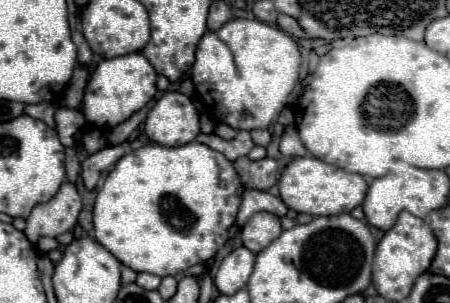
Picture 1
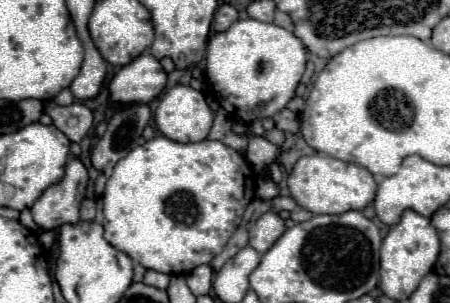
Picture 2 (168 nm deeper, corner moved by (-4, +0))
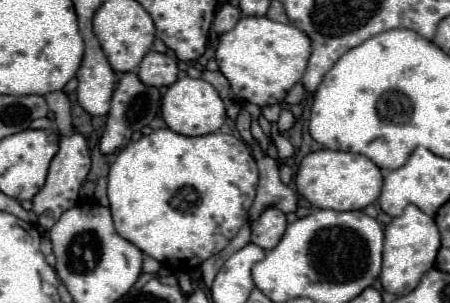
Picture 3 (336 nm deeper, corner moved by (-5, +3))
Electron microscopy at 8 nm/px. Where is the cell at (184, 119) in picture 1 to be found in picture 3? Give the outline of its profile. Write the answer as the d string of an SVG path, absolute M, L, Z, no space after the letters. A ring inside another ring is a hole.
M181 77L173 85L167 87L167 93L163 95L161 101L161 115L163 121L167 123L169 129L181 135L207 135L217 131L223 121L227 119L225 115L225 105L213 85L209 85L203 79L191 79L191 77Z

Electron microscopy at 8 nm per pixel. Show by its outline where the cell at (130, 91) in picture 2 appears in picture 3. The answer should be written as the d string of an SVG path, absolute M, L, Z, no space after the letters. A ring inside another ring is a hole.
M149 51L139 65L139 79L147 87L167 87L177 79L177 61L157 51Z

